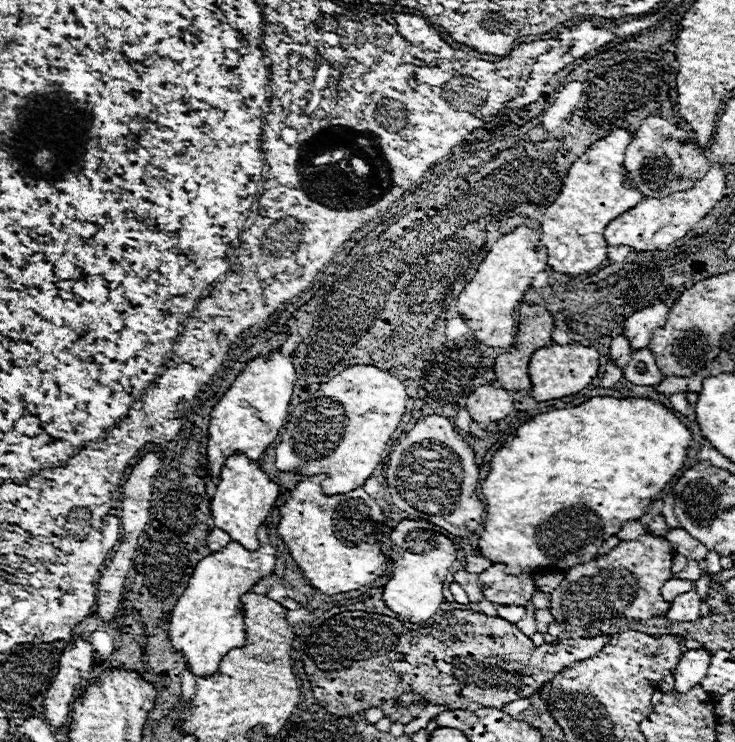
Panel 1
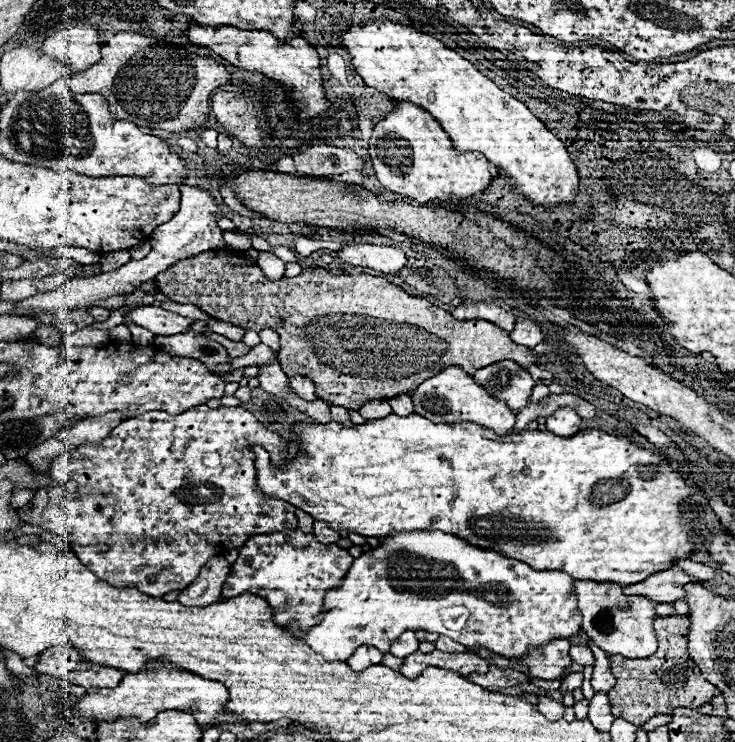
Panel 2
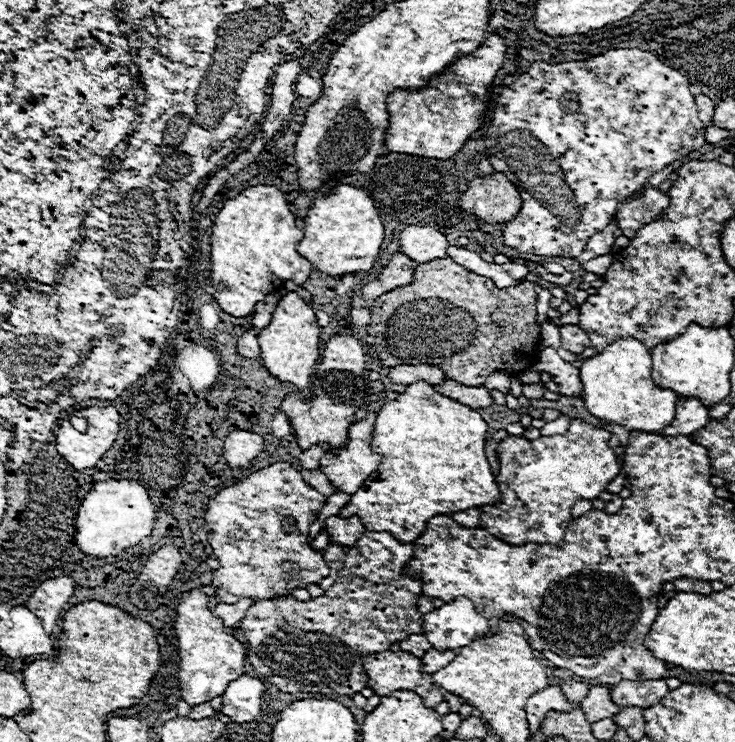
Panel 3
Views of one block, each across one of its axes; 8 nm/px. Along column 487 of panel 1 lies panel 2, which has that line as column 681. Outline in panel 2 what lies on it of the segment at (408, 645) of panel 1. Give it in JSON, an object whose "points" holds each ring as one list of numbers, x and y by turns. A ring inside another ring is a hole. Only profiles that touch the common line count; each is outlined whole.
{"points":[[662,616,654,620,658,636,658,652,648,658,624,658,608,656,616,684,610,696,612,716,624,718,636,726,644,726,656,714,670,714,674,708,700,708,716,696,716,686,702,678,700,668,692,664,688,656,686,638,690,632,688,616]]}

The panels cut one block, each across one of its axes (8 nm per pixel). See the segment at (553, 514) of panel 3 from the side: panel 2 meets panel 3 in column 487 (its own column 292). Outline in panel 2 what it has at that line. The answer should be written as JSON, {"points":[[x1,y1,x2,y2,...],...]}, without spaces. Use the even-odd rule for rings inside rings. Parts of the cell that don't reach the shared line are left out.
{"points":[[200,404,196,408,190,408,188,412,182,414,166,414,166,412,146,412,144,416,136,416,136,418,128,418,124,422,120,422,110,436,106,436,100,442,86,442,80,444,76,448,70,448,68,452,60,454,54,458,48,476,50,480,54,480,56,486,66,486,66,482,76,482,78,484,78,496,70,498,66,502,60,502,58,506,54,506,54,502,50,502,50,486,42,488,36,492,36,496,30,500,30,504,26,504,24,508,18,510,18,516,22,522,40,526,46,532,54,532,54,534,62,534,70,540,74,552,78,554,80,562,86,564,96,576,100,576,102,580,110,582,112,586,136,586,140,588,144,594,148,596,164,596,166,592,172,590,182,590,186,588,192,580,196,580,196,576,200,574,200,568,212,558,212,556,224,556,224,552,232,550,232,548,240,548,250,536,258,536,258,534,274,534,274,532,282,532,282,530,296,530,298,528,298,520,294,516,294,508,292,504,284,504,282,500,274,500,274,498,266,498,258,484,256,484,256,468,254,468,254,454,250,452,252,446,262,446,270,452,270,460,276,466,282,466,286,462,286,450,288,450,288,440,278,436,276,432,266,430,254,416,252,412,244,410,244,408,208,408,206,404]]}

